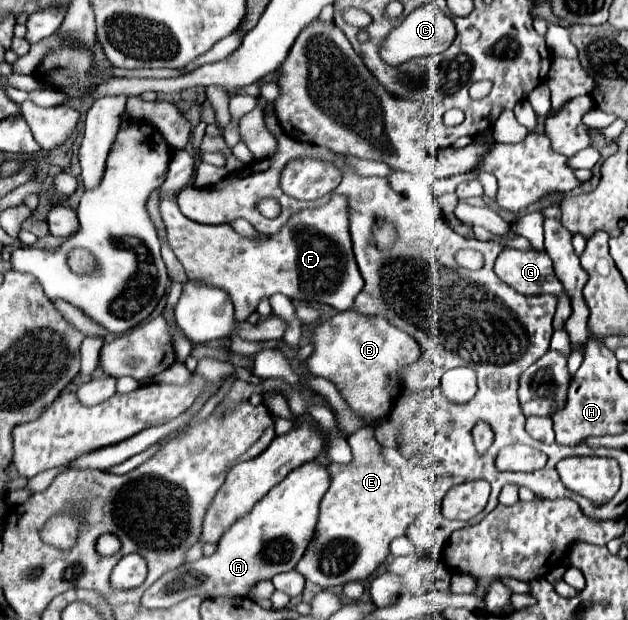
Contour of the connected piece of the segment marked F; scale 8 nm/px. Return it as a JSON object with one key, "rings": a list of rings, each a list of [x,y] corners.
{"rings":[[[188,150],[174,152],[168,178],[164,186],[160,186],[158,206],[166,226],[168,244],[190,280],[206,280],[212,286],[224,288],[234,302],[236,318],[240,322],[256,310],[262,298],[278,292],[290,300],[324,302],[340,312],[354,306],[354,298],[364,288],[364,280],[352,252],[352,240],[348,234],[348,204],[344,196],[332,196],[326,206],[294,214],[274,236],[250,240],[240,236],[230,224],[200,224],[180,212],[176,198],[192,182],[194,170],[194,158]]]}

